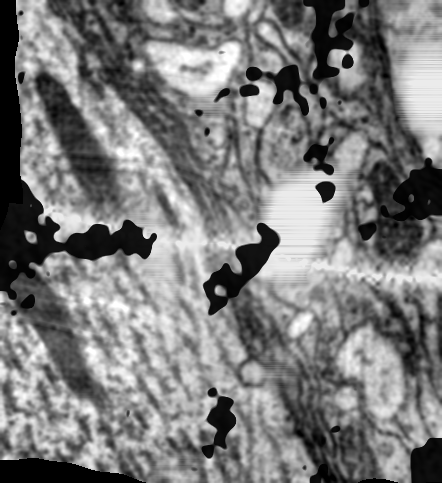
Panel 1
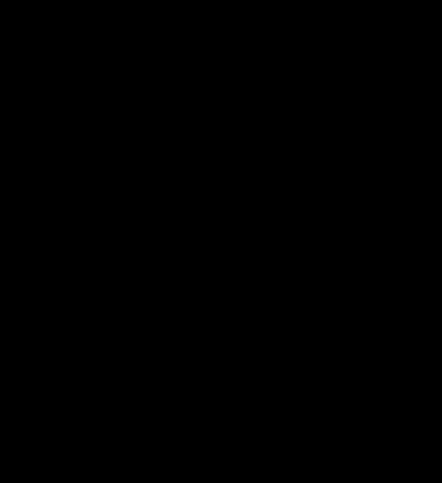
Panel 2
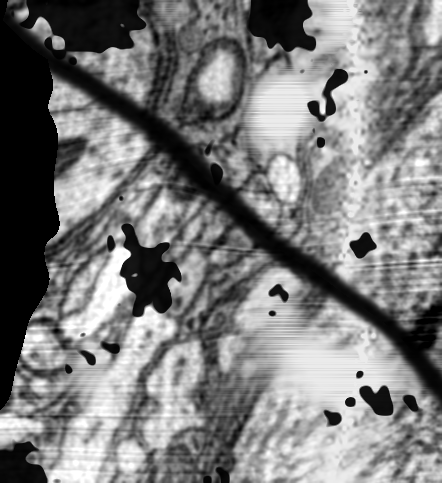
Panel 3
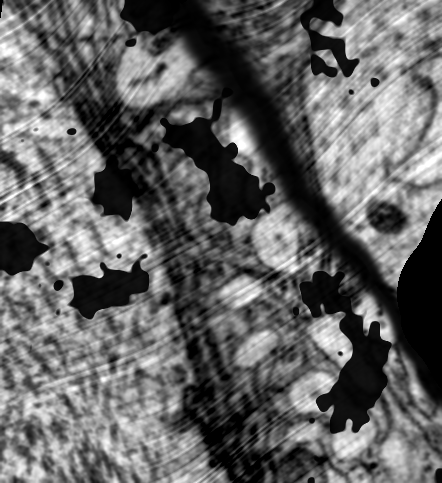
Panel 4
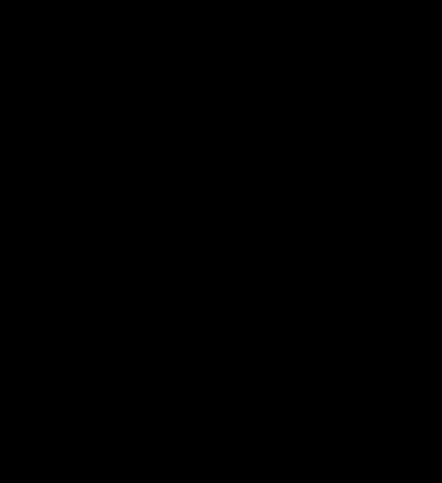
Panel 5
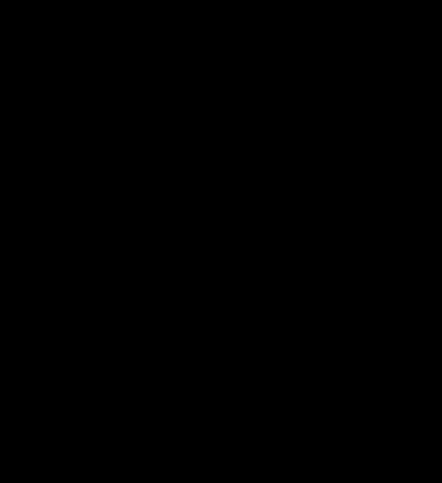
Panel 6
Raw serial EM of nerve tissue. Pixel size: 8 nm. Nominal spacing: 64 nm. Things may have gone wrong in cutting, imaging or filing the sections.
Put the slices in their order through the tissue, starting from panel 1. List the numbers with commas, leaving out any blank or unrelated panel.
1, 4, 3

